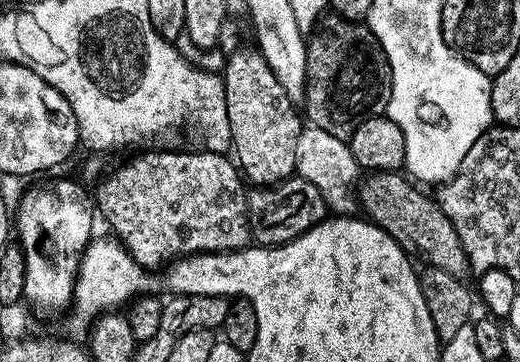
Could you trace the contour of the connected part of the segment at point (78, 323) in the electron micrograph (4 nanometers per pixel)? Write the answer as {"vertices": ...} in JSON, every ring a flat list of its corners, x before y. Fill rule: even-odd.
{"vertices":[[92,238,91,242,88,243,83,251,83,259,79,262,79,275,75,278,75,293,73,296,73,308,75,307,75,312,71,315,72,329,86,332,100,315,114,312,116,309,130,304,131,300,136,297,146,296,146,291,157,290,159,287,159,279,155,275,158,274,152,273,148,268,141,266,140,263,123,248,123,244,114,238]]}

